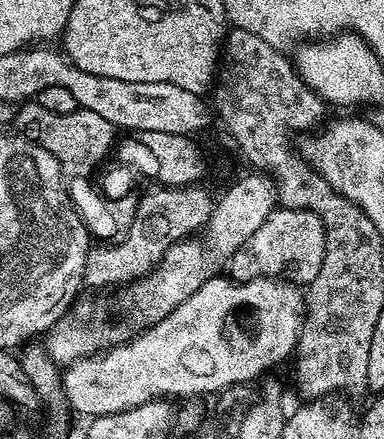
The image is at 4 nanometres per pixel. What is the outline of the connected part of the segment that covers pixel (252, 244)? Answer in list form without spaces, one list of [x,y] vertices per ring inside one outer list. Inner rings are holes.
[[[277,207],[230,259],[228,274],[237,283],[274,279],[282,275],[284,280],[296,285],[307,285],[319,273],[326,251],[326,239],[325,223],[319,214]]]

